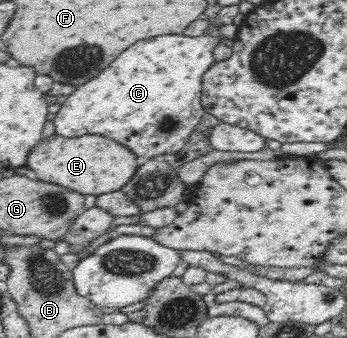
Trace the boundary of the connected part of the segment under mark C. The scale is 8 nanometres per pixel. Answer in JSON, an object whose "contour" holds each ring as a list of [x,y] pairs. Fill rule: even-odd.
{"contour":[[[153,37],[137,41],[119,59],[115,59],[95,79],[79,85],[60,105],[55,114],[55,135],[61,137],[83,137],[83,135],[105,135],[121,145],[133,149],[140,160],[161,158],[165,153],[177,153],[187,147],[190,135],[202,120],[206,111],[200,102],[202,77],[213,65],[211,53],[219,43],[215,37]]]}

